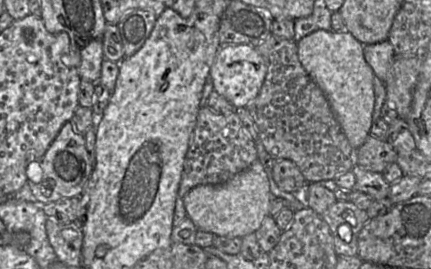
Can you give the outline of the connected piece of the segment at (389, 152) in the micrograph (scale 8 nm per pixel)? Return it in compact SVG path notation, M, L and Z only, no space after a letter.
M369 134L365 142L357 148L358 165L369 171L381 173L390 163L396 162L396 158L397 152L389 141L380 140L371 134Z

